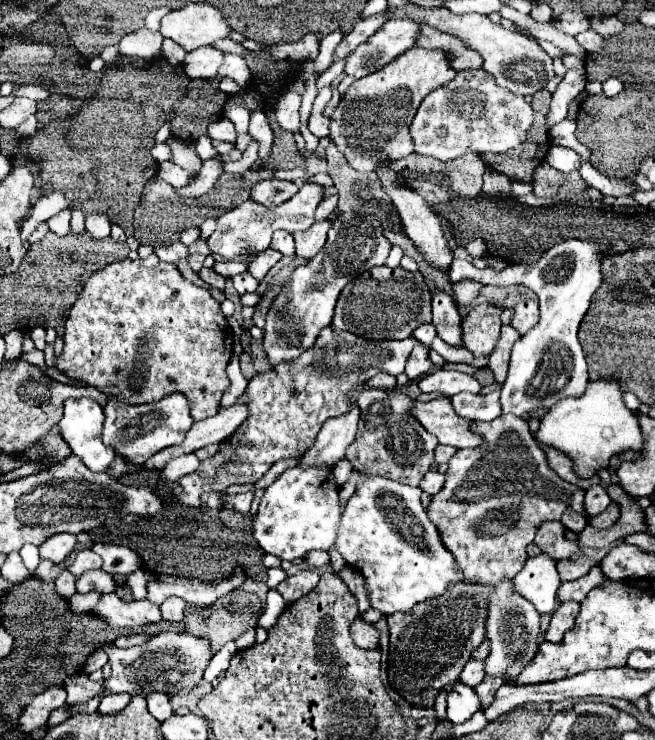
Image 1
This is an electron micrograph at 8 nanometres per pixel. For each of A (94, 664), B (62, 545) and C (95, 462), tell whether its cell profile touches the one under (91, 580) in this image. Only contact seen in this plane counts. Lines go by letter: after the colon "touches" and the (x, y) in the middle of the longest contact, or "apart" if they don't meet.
A: apart
B: apart
C: apart

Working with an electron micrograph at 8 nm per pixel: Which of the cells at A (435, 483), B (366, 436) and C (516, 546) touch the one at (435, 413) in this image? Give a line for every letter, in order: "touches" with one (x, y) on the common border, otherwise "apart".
A: apart
B: touches (421, 423)
C: touches (470, 448)

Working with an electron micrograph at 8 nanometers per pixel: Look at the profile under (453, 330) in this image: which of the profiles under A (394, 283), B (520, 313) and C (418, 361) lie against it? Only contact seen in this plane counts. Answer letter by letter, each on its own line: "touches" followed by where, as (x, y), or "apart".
A: touches (430, 306)
B: apart
C: apart

